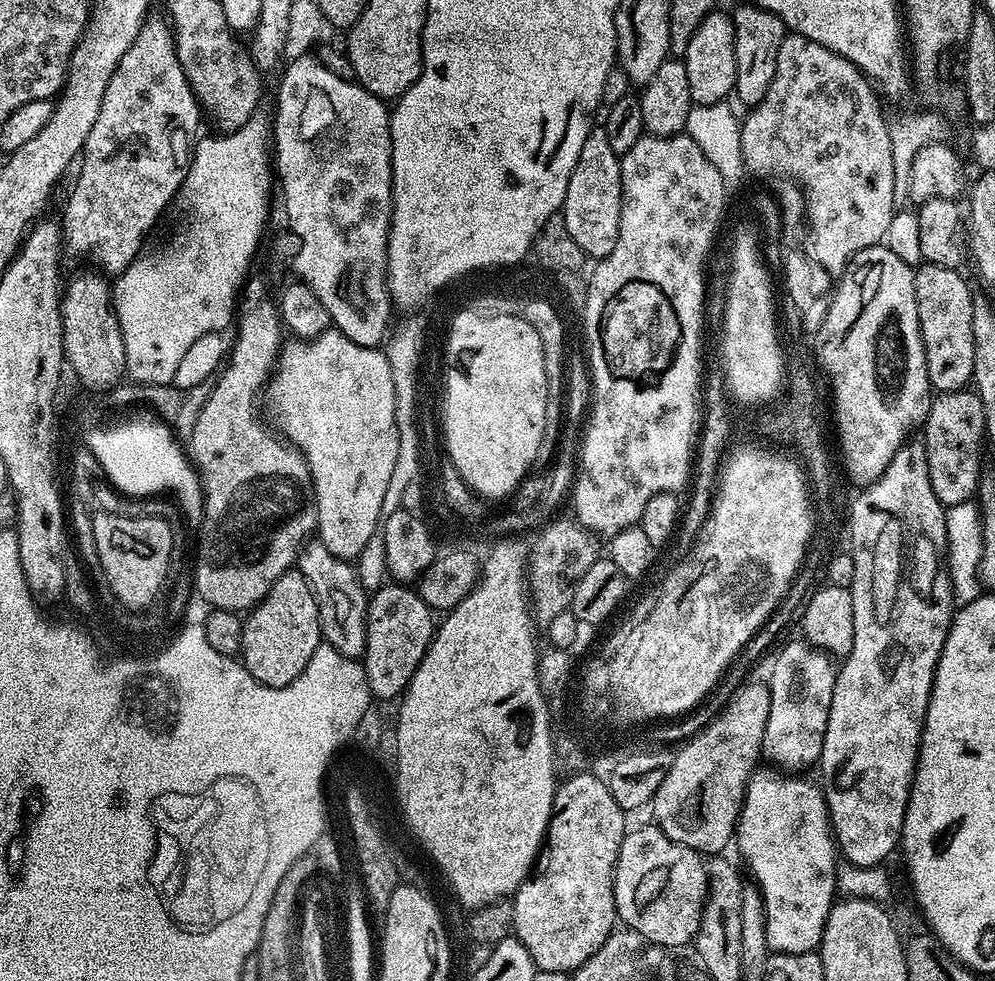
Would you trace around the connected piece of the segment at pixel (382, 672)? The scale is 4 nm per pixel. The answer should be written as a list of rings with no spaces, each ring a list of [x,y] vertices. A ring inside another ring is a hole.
[[[388,582],[384,587],[375,589],[368,601],[368,633],[366,634],[366,646],[362,657],[364,676],[368,679],[368,690],[373,697],[380,700],[395,701],[407,689],[412,681],[412,675],[423,662],[428,647],[432,644],[434,635],[434,623],[432,624],[433,609],[428,607],[426,601],[420,597],[419,591],[410,589],[400,582]]]

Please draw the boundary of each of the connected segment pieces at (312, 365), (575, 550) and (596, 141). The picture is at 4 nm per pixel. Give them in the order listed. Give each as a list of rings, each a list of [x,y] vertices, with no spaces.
[[[324,330],[319,335],[308,339],[292,338],[289,344],[287,341],[280,349],[278,370],[273,371],[266,385],[266,400],[267,396],[269,410],[276,415],[277,422],[284,427],[285,433],[283,432],[283,435],[288,437],[308,460],[308,469],[312,475],[311,492],[316,496],[318,539],[341,560],[351,561],[360,555],[362,546],[366,546],[366,542],[370,542],[372,535],[377,532],[378,525],[382,520],[382,513],[385,511],[384,499],[388,496],[388,487],[392,484],[392,475],[397,475],[398,472],[398,469],[394,466],[394,458],[398,456],[398,434],[400,431],[396,429],[394,378],[390,372],[387,355],[379,347],[367,348],[362,344],[354,343],[350,337],[345,336],[339,330]]]
[[[576,518],[560,519],[549,520],[543,528],[539,529],[537,536],[540,537],[533,542],[532,548],[530,544],[530,596],[534,601],[534,620],[537,625],[552,626],[557,614],[562,614],[571,609],[574,590],[578,586],[582,574],[586,574],[586,570],[590,570],[590,566],[594,566],[594,562],[601,559],[602,556],[601,537],[592,532],[591,529],[585,528]]]
[[[602,126],[593,127],[582,146],[582,154],[570,174],[566,198],[562,205],[566,230],[570,230],[574,242],[582,246],[585,257],[603,258],[610,254],[610,250],[614,250],[614,244],[620,237],[623,206],[624,187],[620,173],[620,157],[610,146],[606,130]]]

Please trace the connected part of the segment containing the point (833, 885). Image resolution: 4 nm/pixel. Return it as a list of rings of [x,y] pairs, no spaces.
[[[762,772],[753,775],[748,783],[748,793],[744,795],[744,806],[740,811],[740,822],[736,825],[734,844],[735,847],[740,847],[745,862],[752,867],[752,872],[760,883],[769,949],[785,956],[801,956],[804,952],[816,952],[819,949],[828,915],[837,899],[838,845],[828,818],[824,793],[817,785],[815,788],[814,785],[796,780],[800,778],[793,778],[788,774]]]

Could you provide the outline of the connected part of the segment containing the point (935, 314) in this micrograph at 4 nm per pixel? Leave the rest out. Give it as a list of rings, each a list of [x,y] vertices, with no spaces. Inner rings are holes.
[[[921,263],[915,273],[920,333],[924,339],[926,370],[930,382],[937,393],[965,391],[974,380],[974,346],[978,331],[978,315],[976,316],[976,308],[972,305],[972,288],[954,268]]]

